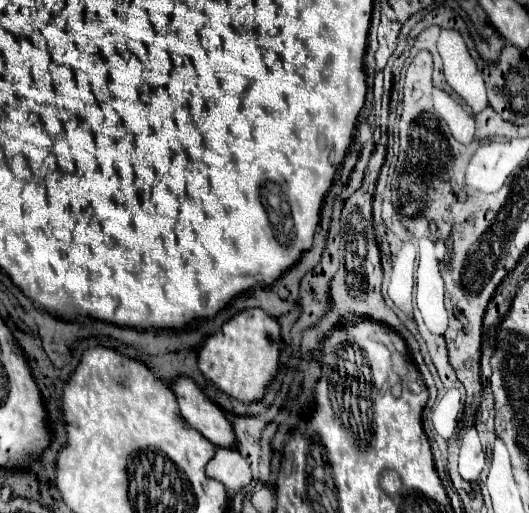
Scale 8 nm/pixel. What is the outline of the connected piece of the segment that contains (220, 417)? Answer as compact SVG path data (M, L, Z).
M178 378L172 384L172 390L178 398L180 412L184 420L206 436L218 448L232 446L232 422L226 414L204 396L204 392L190 378Z

